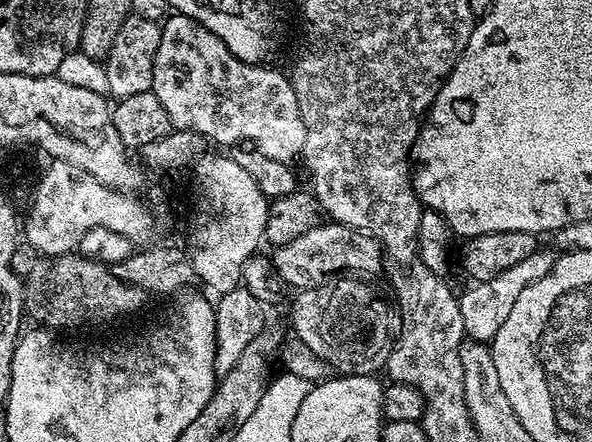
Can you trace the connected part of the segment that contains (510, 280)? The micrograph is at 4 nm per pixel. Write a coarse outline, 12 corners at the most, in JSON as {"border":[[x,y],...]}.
{"border":[[554,249],[468,285],[458,295],[464,335],[489,344],[517,296],[553,268]]}

